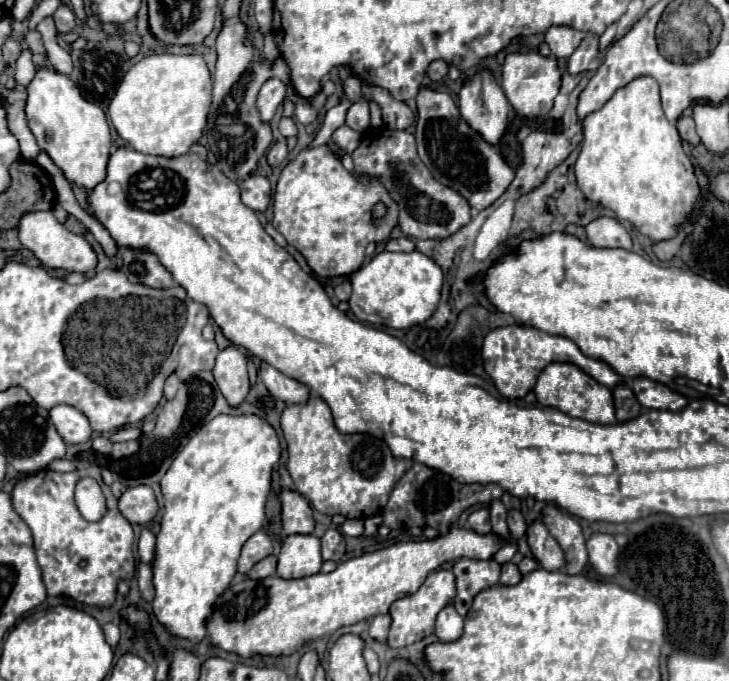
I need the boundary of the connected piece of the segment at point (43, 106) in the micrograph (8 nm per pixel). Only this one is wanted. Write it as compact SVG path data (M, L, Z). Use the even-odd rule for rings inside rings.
M40 68L34 80L26 86L26 120L36 136L38 146L54 160L70 182L90 190L106 176L106 162L110 156L110 126L100 106L90 104L80 88L56 70Z

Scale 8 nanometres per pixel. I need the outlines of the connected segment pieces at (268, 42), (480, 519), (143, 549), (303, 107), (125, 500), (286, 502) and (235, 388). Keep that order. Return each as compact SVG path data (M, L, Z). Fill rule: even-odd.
M268 32L266 38L264 38L264 58L266 60L274 60L278 56L280 56L280 50L278 50L274 38L272 38L272 32Z
M480 508L474 510L468 516L468 524L472 530L476 530L478 534L488 534L490 532L490 518L488 518L488 508Z
M144 528L138 540L138 554L140 554L140 560L146 564L150 564L154 558L154 542L156 542L154 534L148 528Z
M298 100L298 102L296 102L296 118L298 118L298 122L302 122L302 124L310 124L310 122L316 122L318 112L316 112L306 100Z
M150 486L128 488L118 498L118 510L132 524L148 524L158 512L158 502L156 502L154 490Z
M282 488L282 528L286 534L312 534L314 532L314 516L308 500L296 492Z
M228 346L226 350L222 350L216 358L216 368L212 370L212 374L220 392L232 408L240 406L246 400L250 392L248 362L240 348Z

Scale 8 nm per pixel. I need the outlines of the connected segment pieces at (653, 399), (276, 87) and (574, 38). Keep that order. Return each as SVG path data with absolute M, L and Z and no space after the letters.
M634 378L632 390L644 408L680 412L688 404L686 396L682 396L680 392L672 392L666 384L660 384L650 378Z
M272 78L262 86L258 94L258 108L260 108L260 116L264 122L272 120L272 116L276 114L276 108L284 100L284 92L286 92L286 86L278 78Z
M550 26L544 34L544 40L550 46L550 54L556 58L568 58L578 48L580 40L586 36L586 32L576 30L572 26Z

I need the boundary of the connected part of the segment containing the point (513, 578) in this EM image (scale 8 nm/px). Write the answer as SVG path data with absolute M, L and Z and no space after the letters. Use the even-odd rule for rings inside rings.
M506 562L502 564L502 576L500 576L500 584L506 584L506 586L514 586L518 584L522 578L522 574L518 572L518 566L512 564L512 562Z

